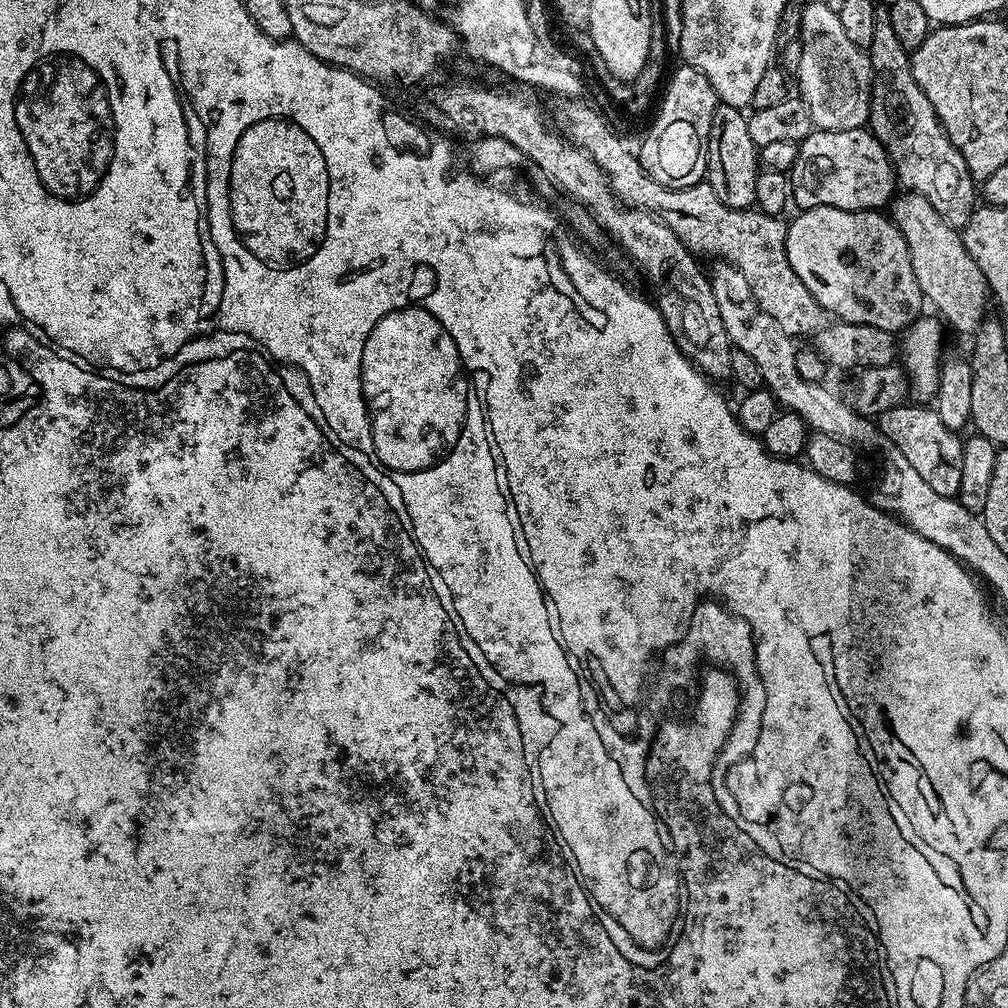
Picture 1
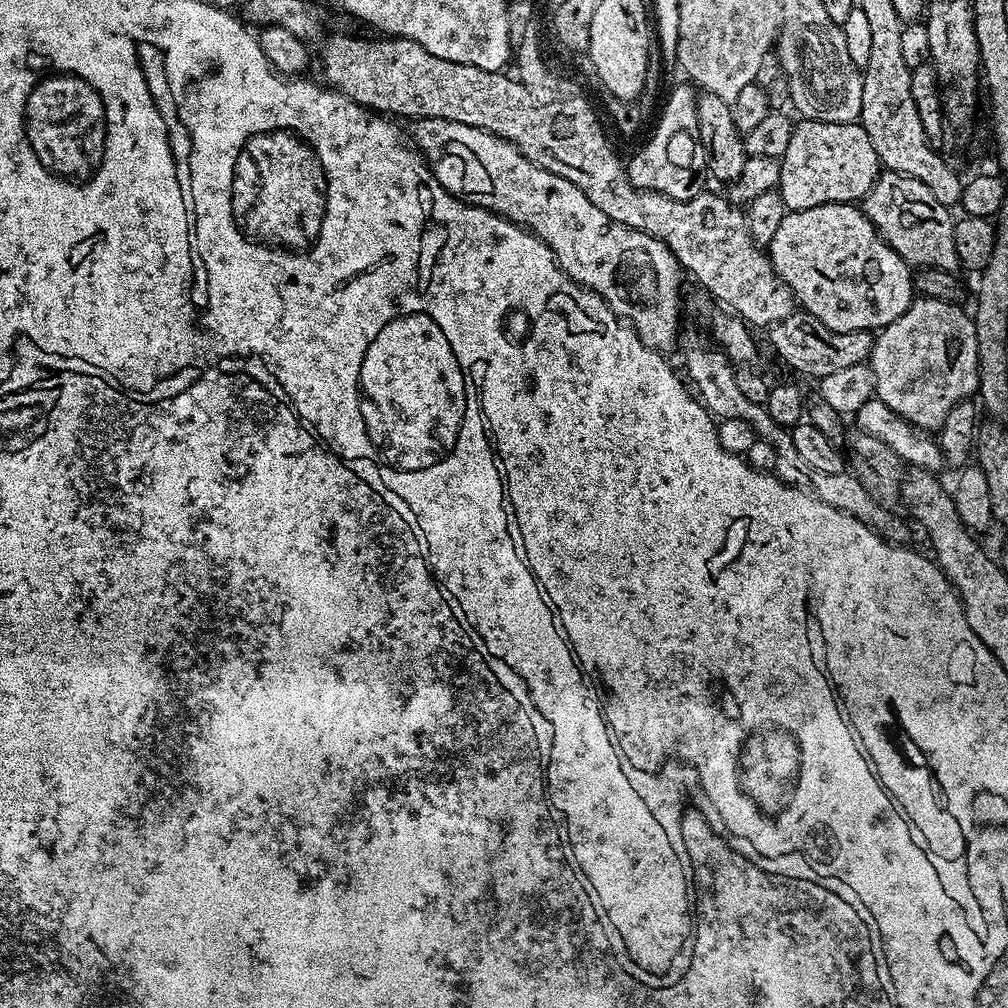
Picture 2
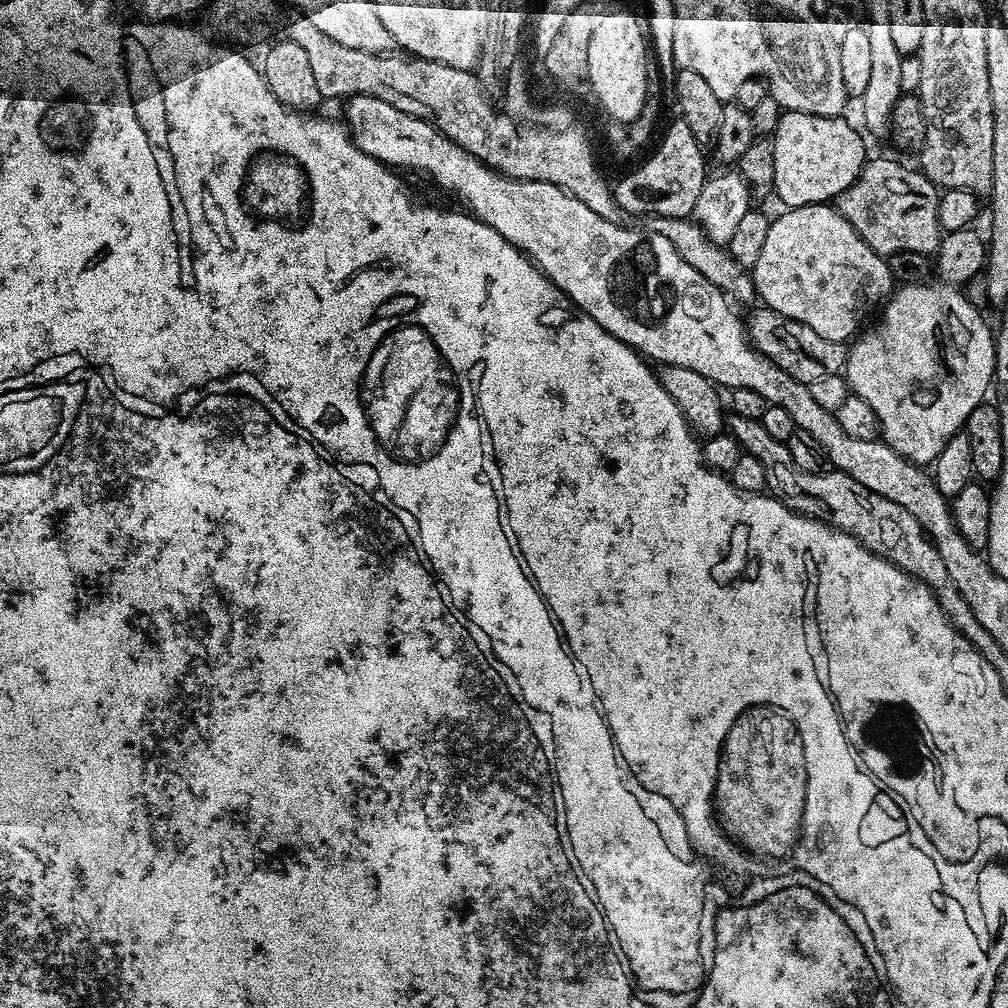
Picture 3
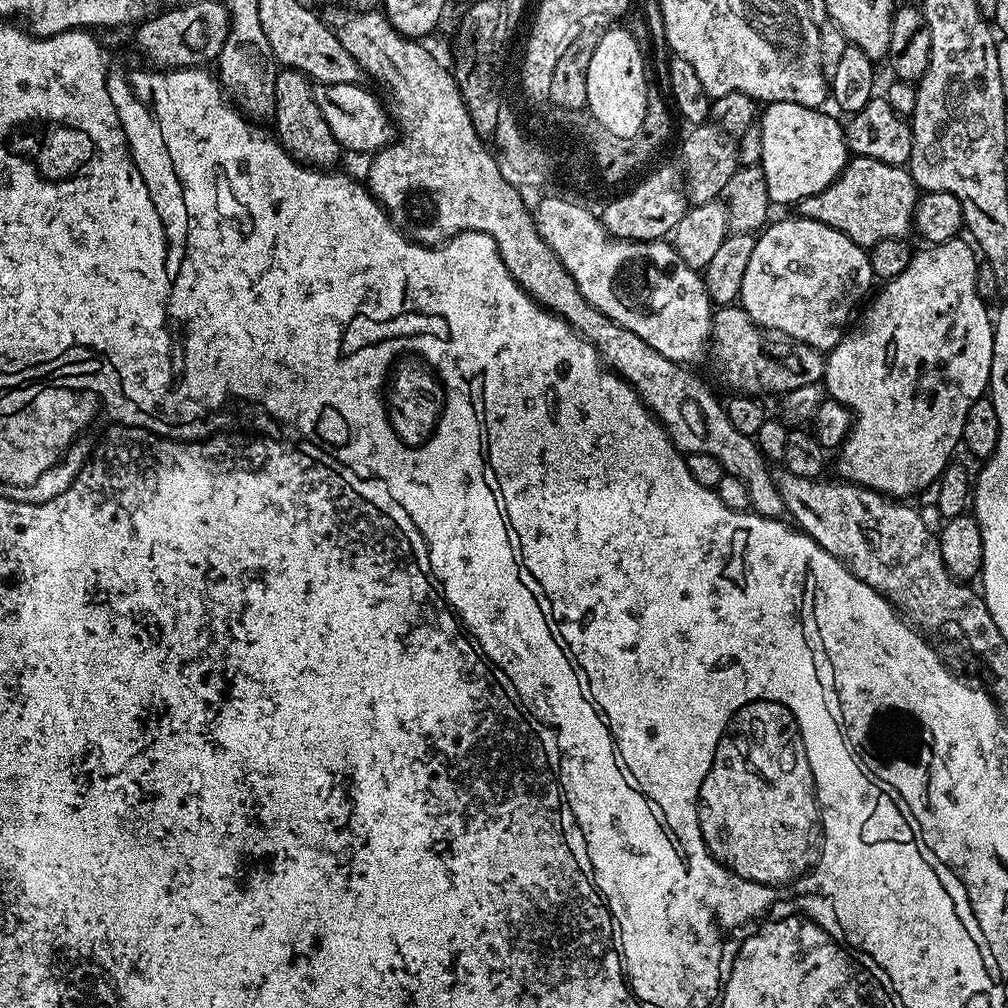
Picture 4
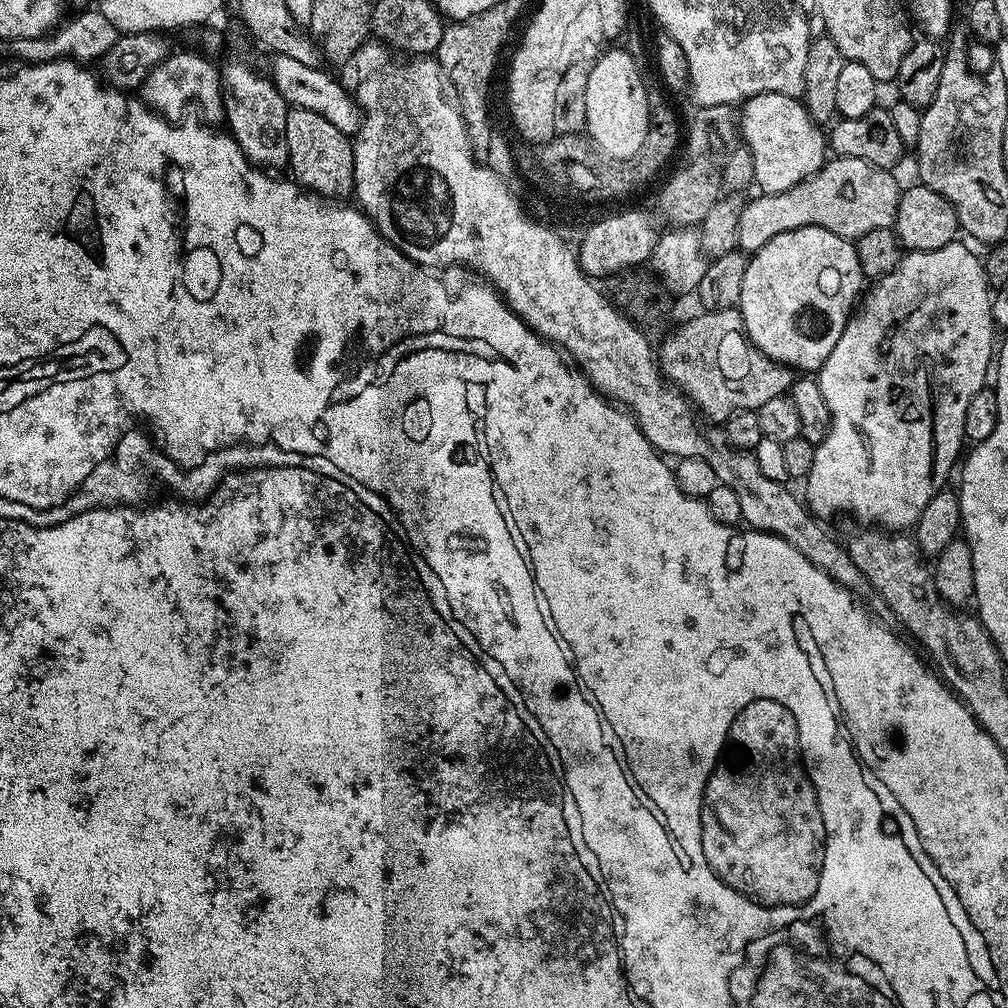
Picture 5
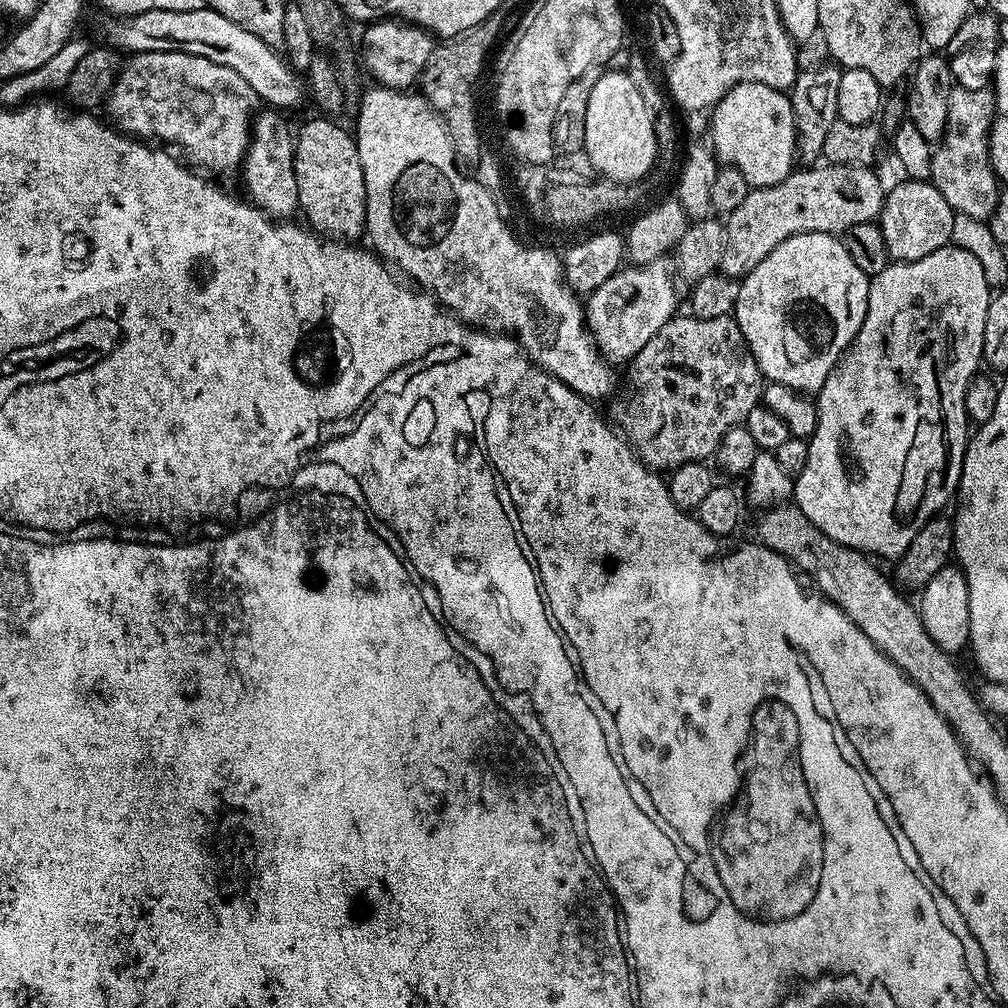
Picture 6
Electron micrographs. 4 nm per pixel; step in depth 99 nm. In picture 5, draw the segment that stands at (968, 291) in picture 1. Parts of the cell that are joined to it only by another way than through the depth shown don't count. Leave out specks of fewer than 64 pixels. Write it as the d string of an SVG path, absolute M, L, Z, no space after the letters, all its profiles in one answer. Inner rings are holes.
M836 156L829 159L812 176L807 176L802 182L798 182L798 186L790 186L790 190L781 192L765 192L757 195L757 200L752 200L749 204L745 203L741 207L736 239L739 251L751 254L766 246L770 238L786 230L798 230L806 226L818 226L822 230L830 230L830 234L838 234L843 240L853 242L870 230L892 228L896 223L902 191L902 184L899 184L892 175L891 171L874 166L870 162L862 162L862 158Z

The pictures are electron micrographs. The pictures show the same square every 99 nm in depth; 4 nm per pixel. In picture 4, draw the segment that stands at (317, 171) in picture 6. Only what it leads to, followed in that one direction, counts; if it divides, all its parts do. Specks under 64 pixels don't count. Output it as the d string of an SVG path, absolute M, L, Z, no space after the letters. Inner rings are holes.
M284 68L277 71L277 80L274 82L274 98L276 105L273 110L274 123L276 122L275 139L281 146L302 164L309 166L332 166L342 155L340 143L334 138L326 118L322 118L322 110L318 102L312 97L313 85L307 76L297 72L294 68Z

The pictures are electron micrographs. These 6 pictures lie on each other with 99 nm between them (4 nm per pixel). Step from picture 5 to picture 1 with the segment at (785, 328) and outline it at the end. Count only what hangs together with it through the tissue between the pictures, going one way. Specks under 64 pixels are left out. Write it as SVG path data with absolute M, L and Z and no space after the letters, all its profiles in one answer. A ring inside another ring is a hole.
M830 206L805 208L796 215L800 216L794 217L788 224L786 254L790 258L790 266L794 266L794 274L798 274L798 278L802 278L802 286L806 286L806 290L810 290L810 294L814 294L818 306L822 306L829 317L835 318L837 321L845 324L878 326L882 330L886 330L893 334L899 333L901 330L907 330L914 321L920 319L922 315L922 309L920 309L920 307L925 307L926 301L922 294L922 290L918 286L918 278L914 278L914 266L910 266L910 254L908 253L908 247L906 246L906 238L898 229L896 229L896 225L892 223L887 215L881 214L876 210L851 212L850 210L838 210L837 208L831 208Z

